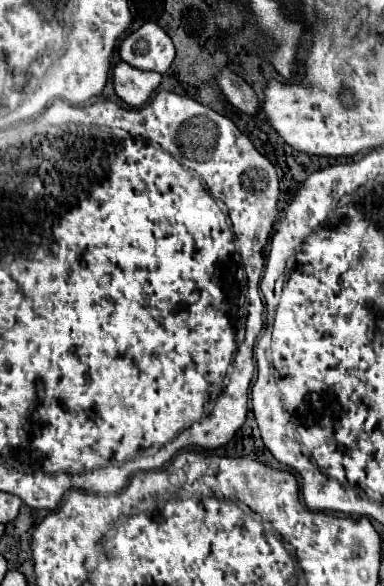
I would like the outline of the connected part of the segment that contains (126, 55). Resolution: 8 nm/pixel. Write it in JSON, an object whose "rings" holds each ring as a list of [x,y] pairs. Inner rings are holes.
{"rings":[[[144,23],[118,45],[118,55],[124,63],[140,71],[166,73],[174,61],[174,45],[164,29]]]}

